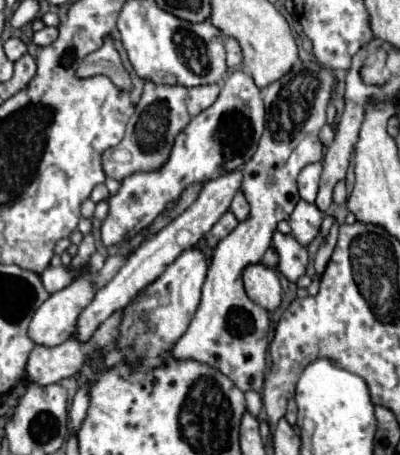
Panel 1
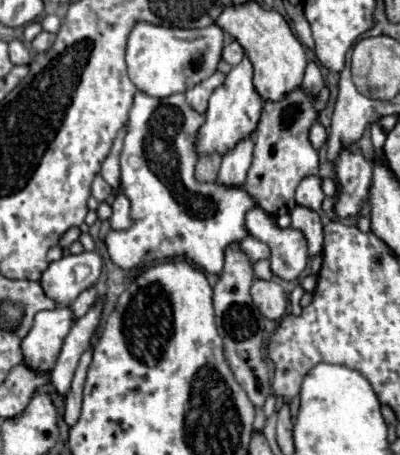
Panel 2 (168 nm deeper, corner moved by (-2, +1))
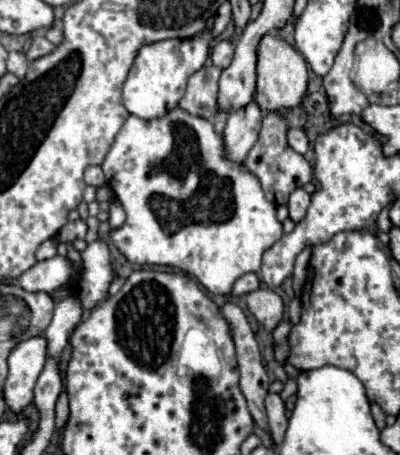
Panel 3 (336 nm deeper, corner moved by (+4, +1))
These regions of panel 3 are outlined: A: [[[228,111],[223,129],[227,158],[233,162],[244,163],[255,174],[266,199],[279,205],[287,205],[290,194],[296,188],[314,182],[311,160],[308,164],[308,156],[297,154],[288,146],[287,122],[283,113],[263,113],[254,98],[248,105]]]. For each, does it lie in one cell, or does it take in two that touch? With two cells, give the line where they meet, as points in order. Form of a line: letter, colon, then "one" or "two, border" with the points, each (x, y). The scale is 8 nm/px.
A: two, border (263, 113), (258, 136), (245, 155), (243, 162)

